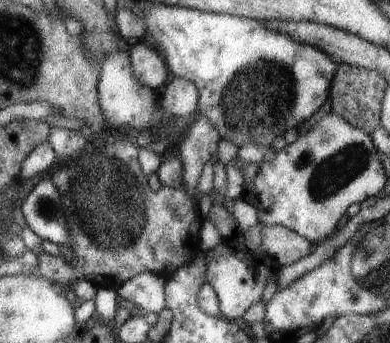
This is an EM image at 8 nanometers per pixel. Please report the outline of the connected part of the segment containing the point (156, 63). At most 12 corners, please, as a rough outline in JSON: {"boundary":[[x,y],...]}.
{"boundary":[[144,42],[128,47],[129,66],[141,86],[160,90],[169,71]]}

